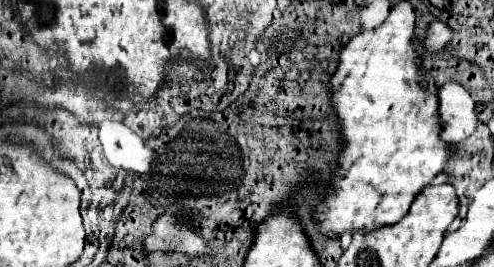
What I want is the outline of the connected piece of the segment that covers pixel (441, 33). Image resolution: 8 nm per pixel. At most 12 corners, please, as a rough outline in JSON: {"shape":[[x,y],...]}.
{"shape":[[447,21],[429,25],[425,47],[435,53],[453,39]]}

